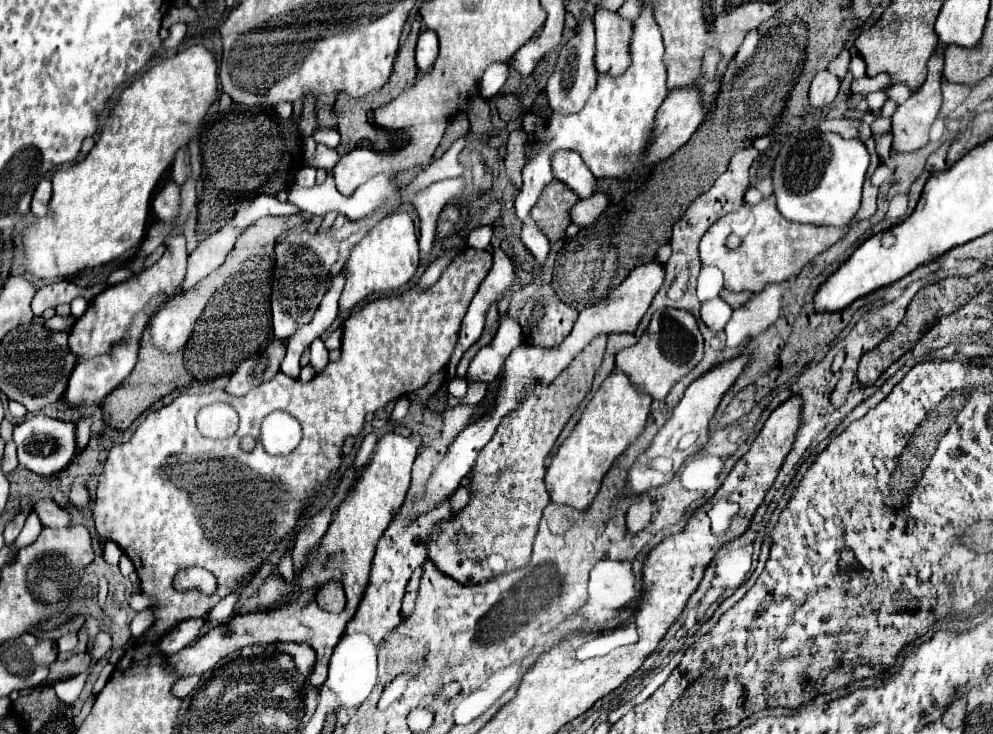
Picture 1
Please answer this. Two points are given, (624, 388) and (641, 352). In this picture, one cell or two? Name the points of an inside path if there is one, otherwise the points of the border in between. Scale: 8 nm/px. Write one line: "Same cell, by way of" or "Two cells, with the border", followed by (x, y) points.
Two cells, with the border (616, 369), (622, 370), (627, 376), (630, 376), (635, 386), (638, 386), (640, 391), (645, 391), (649, 394), (653, 402)

